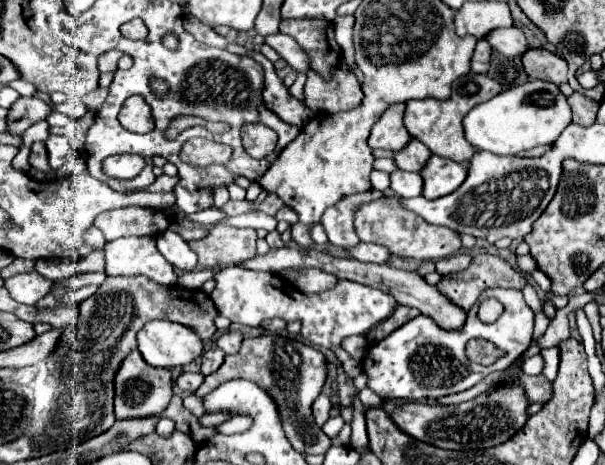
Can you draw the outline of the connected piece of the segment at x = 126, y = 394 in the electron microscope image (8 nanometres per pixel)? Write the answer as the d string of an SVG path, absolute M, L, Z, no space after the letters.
M133 350L125 364L121 364L117 378L115 378L115 418L117 420L131 420L131 418L151 418L161 414L173 392L171 392L171 372L165 368L149 368L145 360L141 360L141 354Z

